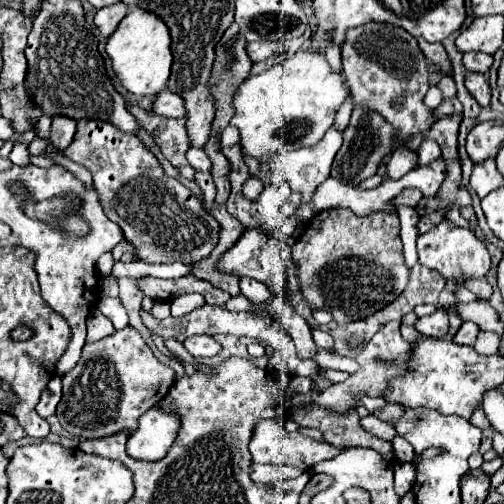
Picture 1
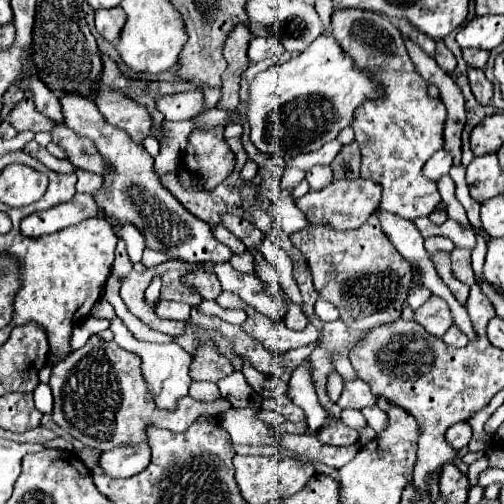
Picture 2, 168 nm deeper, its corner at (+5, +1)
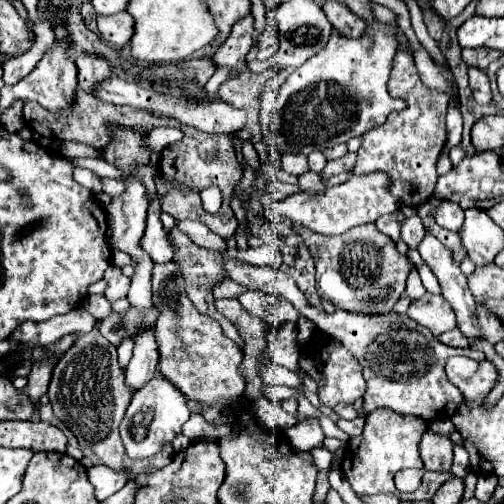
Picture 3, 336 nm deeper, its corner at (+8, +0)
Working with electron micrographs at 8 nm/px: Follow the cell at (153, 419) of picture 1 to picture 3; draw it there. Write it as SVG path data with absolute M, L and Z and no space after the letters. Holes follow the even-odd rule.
M92 465L88 467L88 481L96 487L96 499L104 501L106 497L120 491L130 479L130 469L116 471L106 465Z

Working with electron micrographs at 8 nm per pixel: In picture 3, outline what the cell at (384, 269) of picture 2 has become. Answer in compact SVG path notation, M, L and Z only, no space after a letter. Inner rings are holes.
M364 223L344 235L316 235L306 227L292 225L304 239L316 263L316 289L318 295L336 307L360 315L390 313L394 303L406 289L410 263L398 253L396 243L376 229L376 223Z

